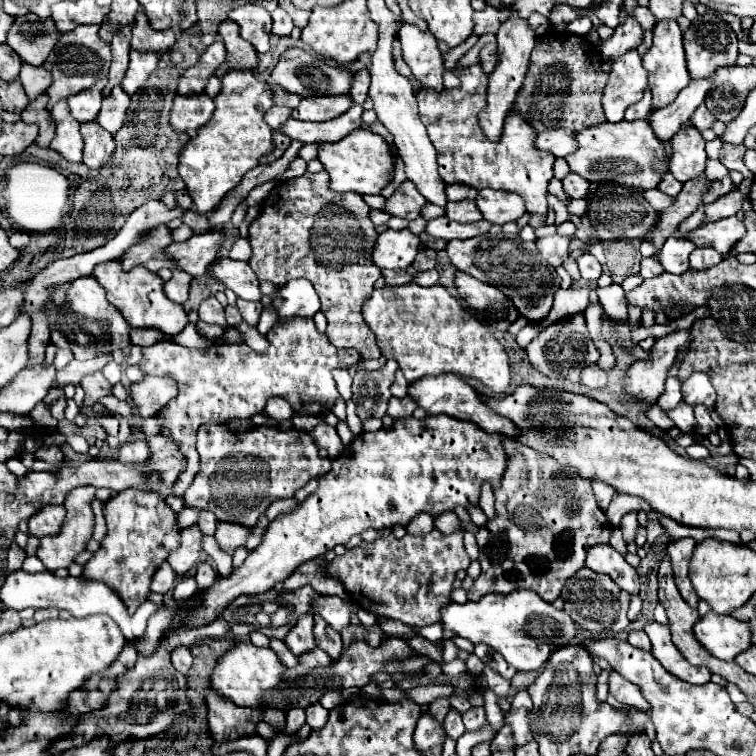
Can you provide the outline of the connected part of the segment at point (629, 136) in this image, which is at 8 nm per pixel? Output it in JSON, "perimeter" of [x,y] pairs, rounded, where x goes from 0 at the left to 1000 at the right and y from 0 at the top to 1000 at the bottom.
{"perimeter":[[[820,160],[820,163],[794,163],[788,168],[775,168],[759,176],[765,197],[749,205],[749,216],[757,229],[772,234],[780,242],[815,242],[839,245],[849,250],[870,247],[873,234],[884,226],[884,213],[878,213],[878,189],[870,189],[857,160]]]}

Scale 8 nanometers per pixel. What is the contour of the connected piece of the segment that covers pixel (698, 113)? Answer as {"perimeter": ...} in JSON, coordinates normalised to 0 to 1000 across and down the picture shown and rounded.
{"perimeter":[[[926,139],[926,142],[915,149],[913,163],[915,163],[923,173],[931,173],[931,171],[939,171],[939,165],[944,163],[944,152],[934,144],[934,139]]]}

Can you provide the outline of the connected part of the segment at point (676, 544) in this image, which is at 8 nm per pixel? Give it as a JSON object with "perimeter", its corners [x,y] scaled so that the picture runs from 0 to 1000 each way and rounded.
{"perimeter":[[[897,713],[897,716],[889,716],[884,718],[881,724],[881,731],[886,734],[886,745],[889,745],[889,758],[892,758],[892,769],[894,769],[894,776],[899,779],[905,795],[921,806],[923,800],[923,787],[918,787],[918,776],[910,766],[910,745],[913,745],[913,734],[921,724],[921,716],[918,713]]]}

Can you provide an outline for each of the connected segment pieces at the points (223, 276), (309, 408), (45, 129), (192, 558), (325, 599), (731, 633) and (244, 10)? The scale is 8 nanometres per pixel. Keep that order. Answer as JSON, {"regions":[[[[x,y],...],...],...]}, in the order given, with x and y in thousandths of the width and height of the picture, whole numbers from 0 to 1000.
{"regions":[[[[288,340],[278,353],[275,364],[283,372],[296,374],[302,382],[307,382],[317,396],[325,398],[344,398],[349,390],[341,380],[341,366],[323,345],[307,345],[304,340]]],[[[392,419],[381,422],[381,425],[368,425],[354,440],[354,462],[349,467],[339,467],[333,464],[328,456],[302,456],[302,454],[291,454],[291,456],[280,456],[272,462],[251,462],[251,459],[241,459],[235,454],[230,454],[228,448],[214,448],[206,451],[198,459],[188,459],[188,478],[185,478],[185,491],[190,496],[209,496],[209,499],[230,499],[235,507],[235,522],[214,541],[209,544],[209,554],[212,554],[212,573],[220,578],[254,578],[259,575],[259,570],[270,562],[294,562],[302,560],[304,554],[331,554],[341,546],[349,544],[354,525],[376,525],[386,541],[392,546],[405,546],[405,549],[423,549],[439,541],[442,530],[447,528],[447,515],[444,515],[444,504],[439,499],[439,488],[444,485],[466,485],[474,478],[474,467],[471,464],[447,464],[447,459],[442,459],[431,440],[418,438],[415,425],[410,422],[397,422],[392,425]]],[[[50,126],[45,134],[40,134],[40,139],[29,147],[29,160],[32,163],[45,163],[50,165],[50,181],[48,189],[53,194],[63,194],[66,187],[74,179],[74,168],[71,168],[71,157],[63,147],[63,126]]],[[[259,694],[251,697],[251,700],[243,700],[238,705],[235,724],[230,729],[225,729],[225,734],[220,739],[233,761],[246,761],[254,750],[262,747],[265,729],[267,729],[265,713],[267,713],[267,705]]],[[[423,787],[413,795],[415,811],[426,813],[444,835],[452,835],[455,829],[463,827],[463,811],[474,808],[471,798],[455,795],[450,790],[437,790],[437,787]]],[[[942,808],[918,827],[918,837],[921,845],[955,874],[971,874],[976,864],[995,853],[995,832],[989,824],[971,816],[944,813]]],[[[320,7],[302,17],[315,36],[317,49],[331,54],[341,70],[352,70],[357,65],[357,38],[360,38],[360,22],[357,17],[344,7]]]]}

